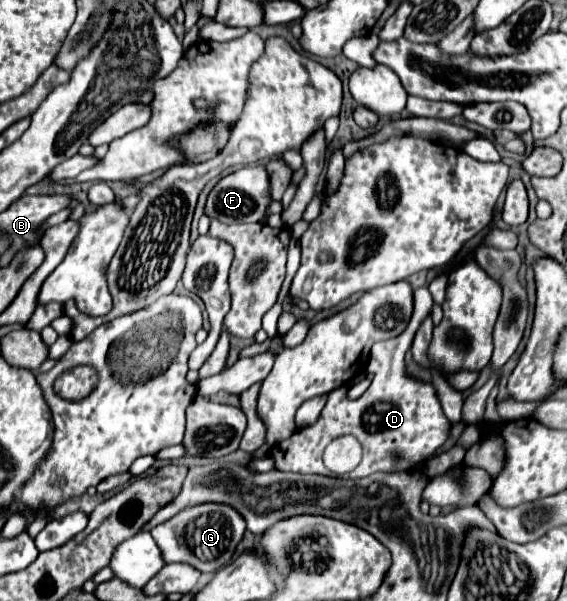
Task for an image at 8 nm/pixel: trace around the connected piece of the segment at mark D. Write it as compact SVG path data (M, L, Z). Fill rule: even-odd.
M415 288L415 308L411 314L411 324L407 324L407 328L399 336L375 342L371 348L369 361L367 360L365 365L365 370L371 371L374 375L369 390L357 400L347 400L347 388L337 388L329 394L329 400L315 424L295 430L291 438L273 448L275 458L283 458L283 452L287 452L287 470L301 470L301 474L333 476L333 472L325 468L321 454L333 438L345 434L355 436L361 442L365 454L361 464L353 472L349 472L347 478L365 478L373 472L409 470L415 464L421 464L433 456L433 452L445 442L449 434L449 420L441 410L433 386L429 382L411 378L403 362L405 352L411 348L413 336L423 318L431 312L431 306L433 298L429 288Z

